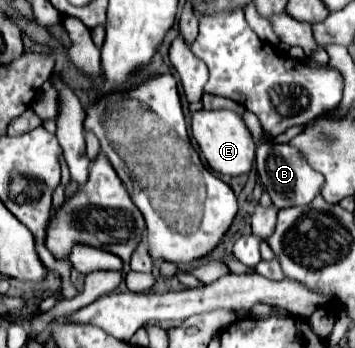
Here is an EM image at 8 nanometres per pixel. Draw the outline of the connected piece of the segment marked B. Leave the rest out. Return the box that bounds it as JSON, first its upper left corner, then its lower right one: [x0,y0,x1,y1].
[257,141,325,209]

